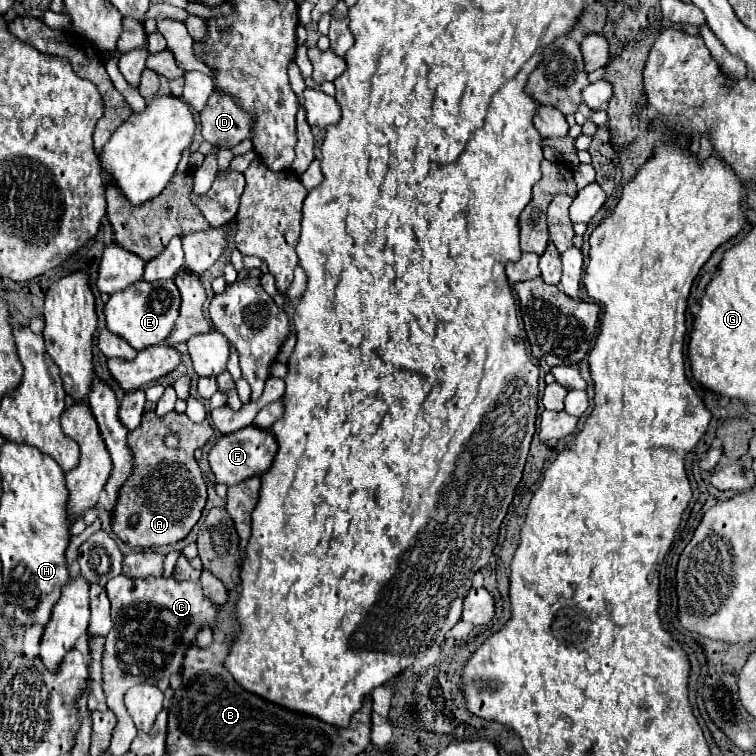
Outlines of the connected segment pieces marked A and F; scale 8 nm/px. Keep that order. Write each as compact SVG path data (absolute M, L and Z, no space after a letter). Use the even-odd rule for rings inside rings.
M147 411L141 427L129 431L129 447L135 453L135 471L121 487L113 521L113 533L121 541L133 547L163 547L189 535L207 503L207 483L193 451L203 447L213 435L215 429L207 419L203 423L193 423L187 413L177 411L171 411L165 417L159 417L155 411ZM171 431L181 437L181 447L175 451L163 449L163 437ZM131 515L137 515L135 527L129 523Z
M249 425L247 429L239 429L239 433L229 433L219 437L209 453L209 465L215 473L217 483L225 483L227 487L231 487L231 485L237 485L239 481L245 481L247 477L267 473L267 469L271 467L271 461L275 459L277 447L279 445L271 431L259 429L257 425Z

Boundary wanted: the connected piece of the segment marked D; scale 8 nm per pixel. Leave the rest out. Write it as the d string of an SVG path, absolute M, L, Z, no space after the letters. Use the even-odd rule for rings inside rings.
M213 89L201 111L201 125L205 141L233 149L241 141L253 137L255 115L243 109L235 97L223 97L223 93L215 93Z

